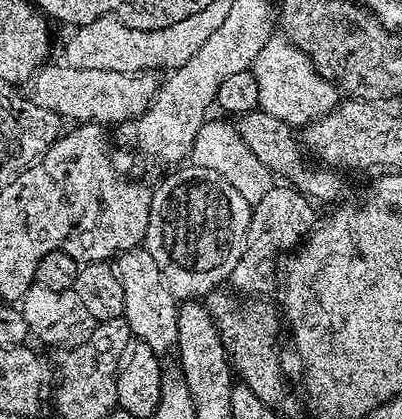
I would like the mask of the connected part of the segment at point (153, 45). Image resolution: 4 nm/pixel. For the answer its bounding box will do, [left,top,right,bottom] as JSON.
[66,16,217,74]

